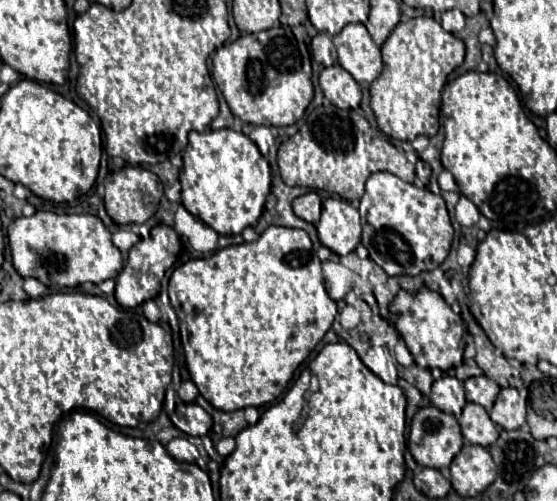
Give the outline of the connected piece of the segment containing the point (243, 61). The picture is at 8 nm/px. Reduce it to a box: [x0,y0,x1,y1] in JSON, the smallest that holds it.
[212,28,312,126]

